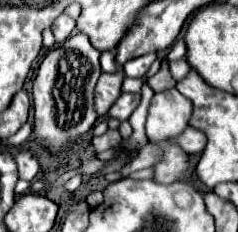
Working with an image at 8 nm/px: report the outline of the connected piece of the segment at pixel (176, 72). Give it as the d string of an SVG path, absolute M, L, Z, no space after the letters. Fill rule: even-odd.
M183 57L180 60L170 62L169 69L172 77L178 82L188 74L190 66L187 63L186 58Z

